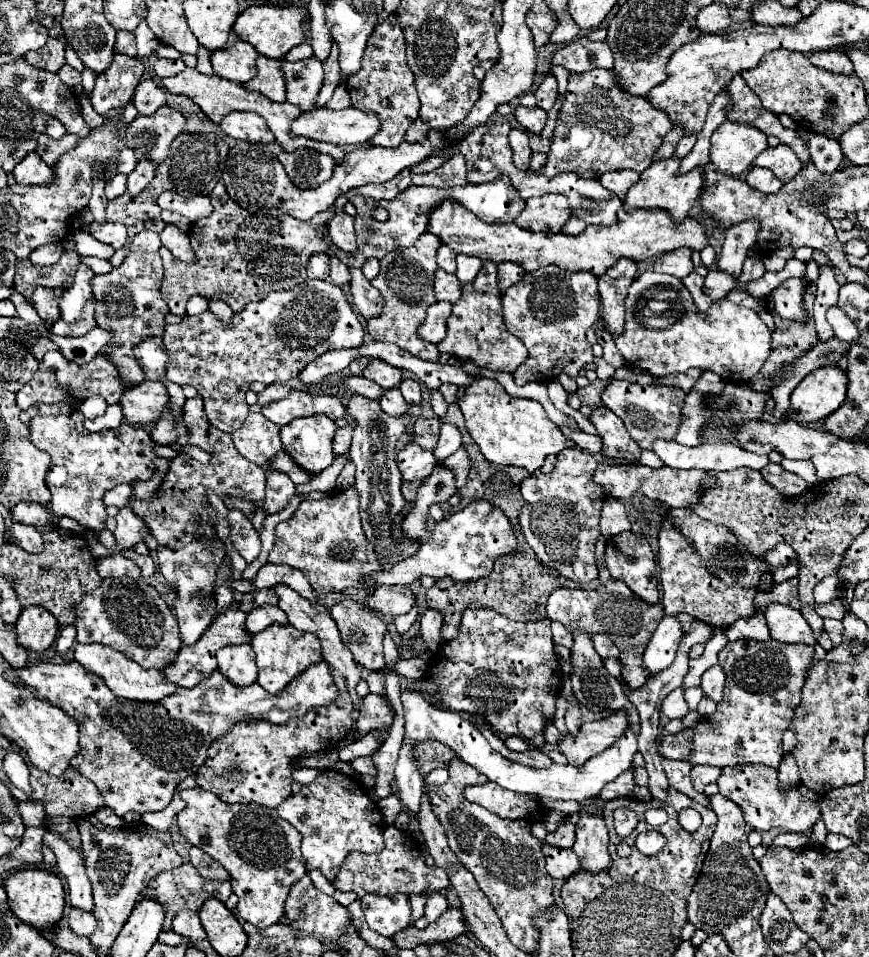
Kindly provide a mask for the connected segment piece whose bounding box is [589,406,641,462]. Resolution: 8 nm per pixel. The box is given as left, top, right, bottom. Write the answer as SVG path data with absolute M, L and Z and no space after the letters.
M599 406L597 410L593 410L589 422L595 426L597 434L603 440L601 454L605 458L635 462L641 456L641 448L633 442L619 416L615 416L607 406Z

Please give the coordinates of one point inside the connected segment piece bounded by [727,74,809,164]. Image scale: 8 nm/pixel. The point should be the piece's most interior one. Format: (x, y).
(747, 109)

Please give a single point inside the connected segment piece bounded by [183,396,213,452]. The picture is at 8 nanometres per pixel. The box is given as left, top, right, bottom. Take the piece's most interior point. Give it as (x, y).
(194, 417)

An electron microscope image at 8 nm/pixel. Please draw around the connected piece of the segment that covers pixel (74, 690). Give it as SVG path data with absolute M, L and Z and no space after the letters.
M79 662L65 664L35 664L17 670L17 676L25 686L33 688L35 694L47 698L53 706L61 708L79 724L79 752L73 758L71 766L81 772L85 778L95 782L101 796L105 798L105 806L113 808L117 816L125 816L127 812L159 812L171 800L175 786L187 778L195 776L197 768L207 758L207 748L213 740L217 740L225 730L243 720L267 720L271 724L283 724L289 718L303 718L311 708L327 706L337 698L337 686L333 684L333 676L329 672L327 662L319 662L309 666L303 674L299 674L283 692L269 694L259 684L251 684L245 688L233 686L219 670L215 670L207 680L199 682L195 688L179 688L177 694L163 698L161 702L145 702L143 706L137 702L125 702L125 698L117 698L97 674L85 670Z

